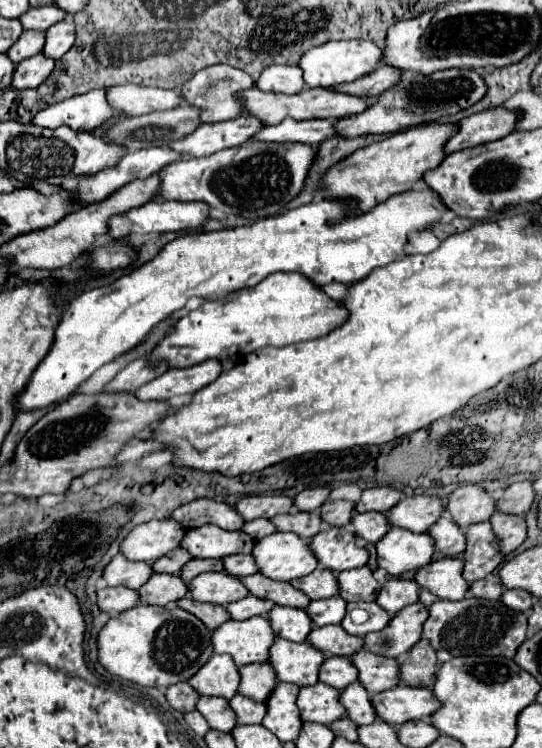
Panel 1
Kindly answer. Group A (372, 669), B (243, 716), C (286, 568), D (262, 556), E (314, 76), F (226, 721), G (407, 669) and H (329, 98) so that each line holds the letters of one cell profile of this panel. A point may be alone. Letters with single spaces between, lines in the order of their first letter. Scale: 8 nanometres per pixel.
A
B
C D
E
F
G
H

